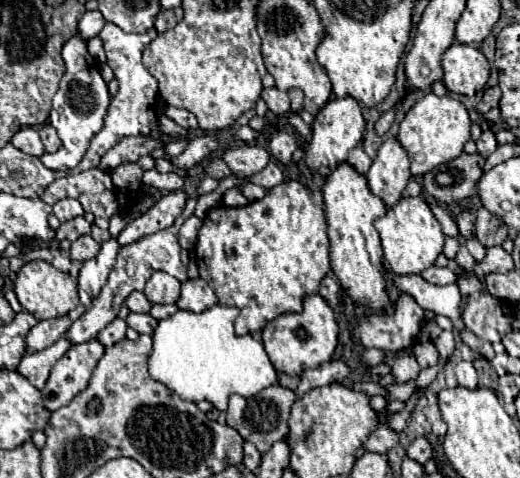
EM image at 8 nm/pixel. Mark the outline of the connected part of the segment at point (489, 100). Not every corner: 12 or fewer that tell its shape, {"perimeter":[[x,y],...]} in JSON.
{"perimeter":[[489,87],[485,91],[477,111],[485,115],[499,105],[501,89]]}

